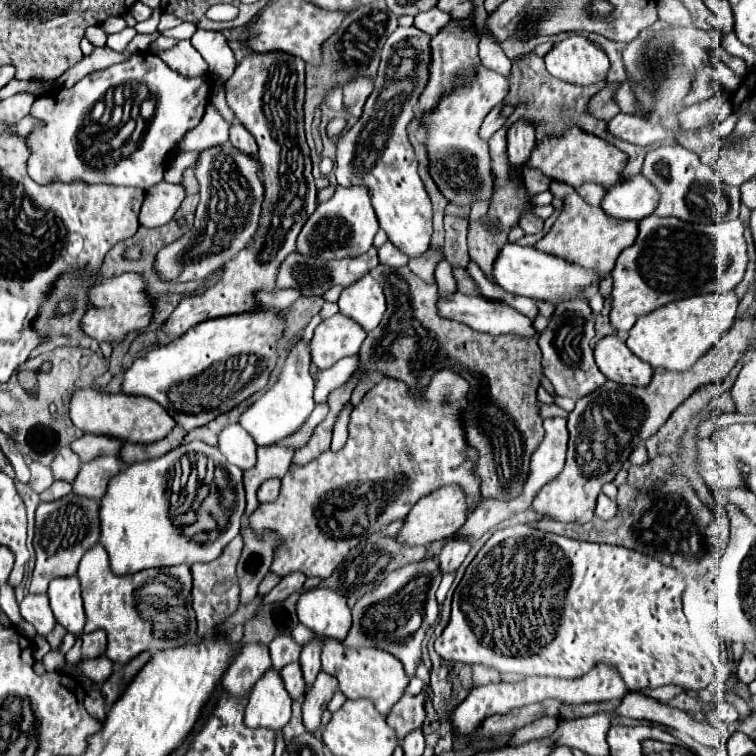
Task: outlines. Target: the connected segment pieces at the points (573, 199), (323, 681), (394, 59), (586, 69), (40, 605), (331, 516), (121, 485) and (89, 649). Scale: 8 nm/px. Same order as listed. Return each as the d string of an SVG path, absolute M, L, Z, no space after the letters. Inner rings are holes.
M552 181L550 193L554 197L560 197L564 207L552 229L534 247L544 253L552 253L554 257L560 257L564 261L572 261L584 269L592 269L598 275L610 273L620 251L634 243L638 235L638 223L608 217L600 207L590 207L588 203L584 203L584 199L566 183Z
M318 673L314 687L306 693L304 705L302 705L302 717L304 717L304 727L306 731L314 731L320 727L320 717L328 705L328 701L332 699L332 695L336 693L338 685L336 685L336 677L328 675L328 673Z
M414 25L398 27L382 49L382 61L374 91L370 93L362 117L352 129L336 139L336 179L338 185L366 185L372 197L380 227L388 239L408 257L420 257L432 235L432 205L418 175L418 159L408 139L408 125L424 93L430 73L432 35L420 33Z
M572 35L552 47L544 57L546 69L574 85L592 85L606 79L610 61L606 53L582 35Z
M46 594L26 595L20 603L22 617L31 623L38 635L46 636L56 625L56 619L50 609L49 599Z
M444 367L432 375L424 393L408 393L400 381L386 379L376 385L360 405L354 407L348 423L348 441L340 451L324 451L318 459L306 465L290 465L282 479L282 491L276 501L260 505L250 517L248 525L256 533L274 529L282 537L282 547L276 551L272 571L280 577L302 571L306 577L326 579L342 563L352 547L368 535L380 531L384 525L402 521L416 501L442 485L458 485L466 493L470 511L480 503L480 477L476 477L476 451L464 441L464 421L460 421L468 407L470 385L460 373Z
M174 449L170 453L166 453L160 459L150 459L150 461L140 461L140 463L132 463L128 467L124 467L120 473L116 473L106 489L106 495L100 499L100 543L102 547L108 551L110 555L110 567L116 575L128 575L128 573L138 573L144 571L148 567L170 567L170 565L180 565L180 563L202 563L202 561L212 561L220 555L220 551L232 541L240 533L240 525L246 508L245 495L236 495L235 506L233 512L228 519L228 529L224 529L224 533L220 533L220 537L208 545L196 545L192 541L188 541L182 531L178 527L174 527L172 517L170 517L170 501L166 495L166 483L168 483L168 475L174 467L174 463L180 461L180 457L184 455L184 449Z
M92 631L92 633L82 633L82 657L90 659L96 657L94 653L102 653L106 651L106 633L104 631Z

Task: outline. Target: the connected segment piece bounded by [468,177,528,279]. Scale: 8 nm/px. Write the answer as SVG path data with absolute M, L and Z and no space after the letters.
M506 179L500 189L492 195L492 205L488 209L488 213L476 221L470 221L468 225L468 251L470 251L470 259L476 261L480 265L480 269L486 273L486 277L490 279L490 271L492 271L492 263L498 255L498 251L502 249L502 245L508 241L508 233L512 229L512 225L516 227L520 217L526 213L526 185L516 185L516 181Z

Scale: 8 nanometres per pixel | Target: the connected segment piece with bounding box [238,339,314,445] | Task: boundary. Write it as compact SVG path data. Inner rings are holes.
M300 339L286 357L278 381L238 417L238 423L254 437L256 445L272 445L292 435L304 425L304 421L310 417L314 409L312 393L314 393L314 379L310 375L310 343Z

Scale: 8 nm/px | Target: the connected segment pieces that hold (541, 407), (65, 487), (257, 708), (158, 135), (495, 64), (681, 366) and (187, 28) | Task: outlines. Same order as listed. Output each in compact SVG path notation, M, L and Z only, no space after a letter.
M538 403L538 413L540 413L542 419L546 419L546 417L556 417L556 415L562 415L562 417L568 415L568 413L566 413L564 409L560 409L558 405L546 405L546 403Z
M54 481L54 483L50 485L50 489L46 489L46 491L40 495L40 501L56 501L56 499L60 499L60 497L68 495L70 491L72 491L70 483L64 483L64 481Z
M270 669L252 689L244 723L250 729L272 729L280 731L290 721L292 699L286 693L280 673Z
M134 53L130 59L110 65L100 71L88 73L70 91L50 89L48 93L36 97L32 115L40 117L46 125L34 129L28 135L28 145L32 149L30 157L30 179L46 185L54 179L60 181L88 181L88 183L108 183L140 187L148 191L152 185L162 181L166 167L166 157L174 143L204 117L204 109L210 101L208 77L180 77L174 69L168 69L160 57L154 53Z
M484 31L482 39L480 39L480 59L482 59L482 65L490 71L498 71L504 77L510 73L510 65L502 63L502 61L510 61L510 59L502 51L500 43L496 39L492 39L492 35L488 35L488 31Z
M732 291L722 295L710 293L672 301L648 315L642 315L630 329L626 345L652 369L688 371L696 363L696 359L712 349L712 345L716 345L716 341L720 341L720 337L732 327L736 307L738 297Z
M180 23L178 27L174 29L168 29L168 31L162 31L164 37L174 37L174 39L190 39L194 33L196 33L196 25L192 23Z

